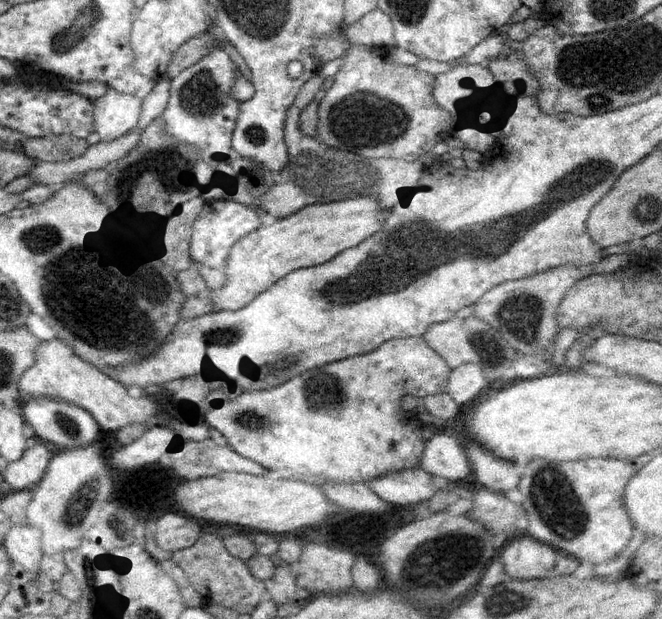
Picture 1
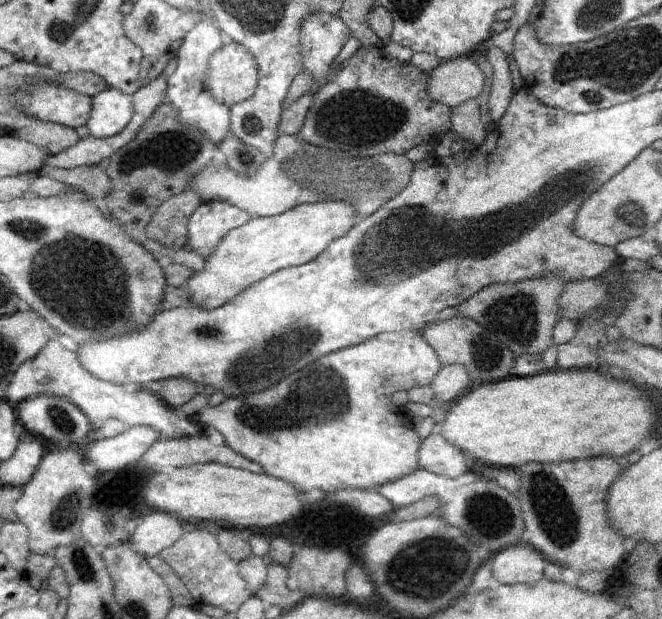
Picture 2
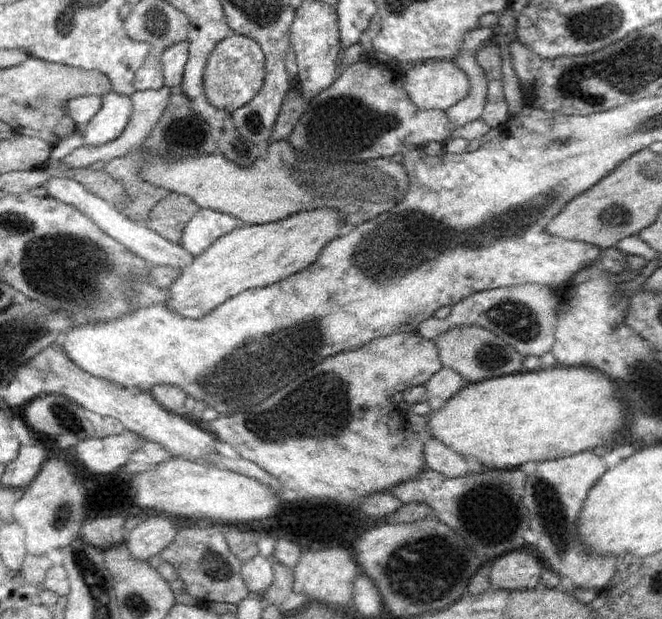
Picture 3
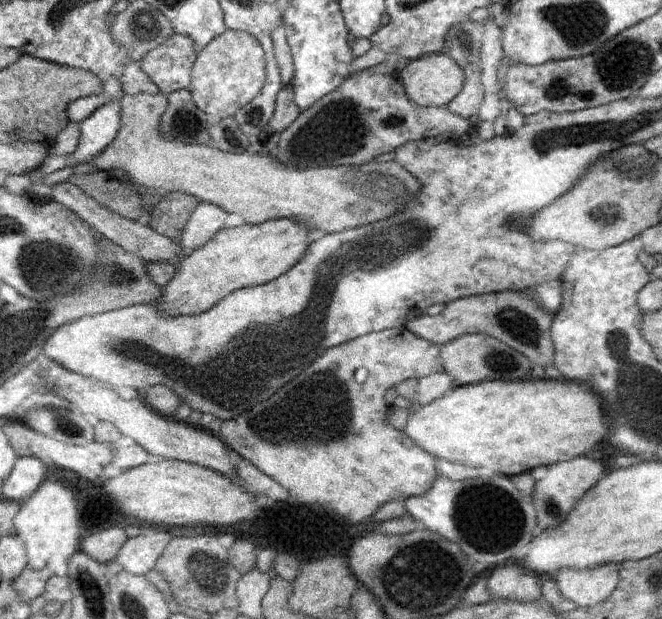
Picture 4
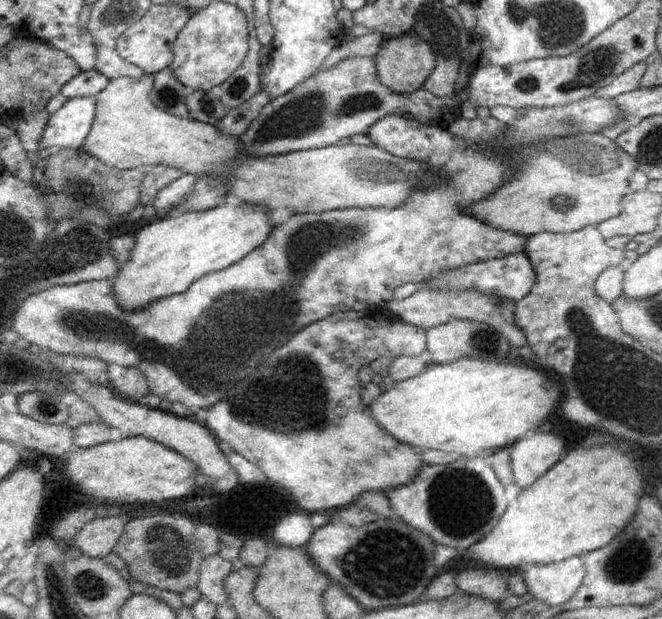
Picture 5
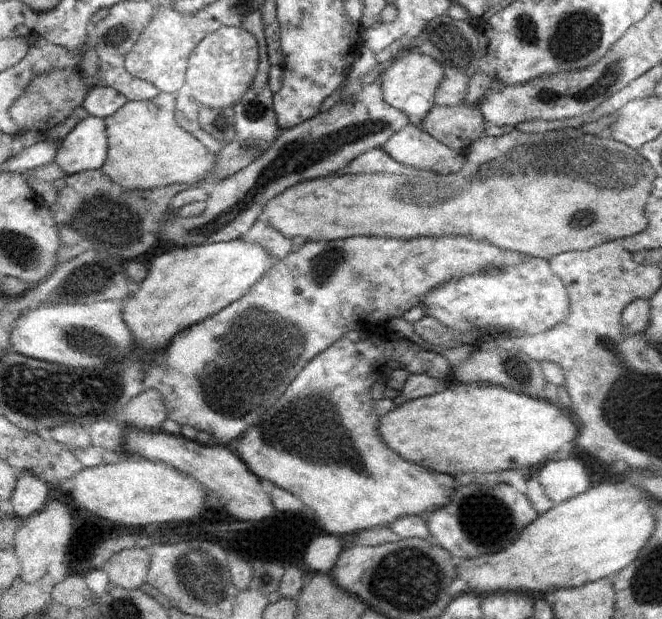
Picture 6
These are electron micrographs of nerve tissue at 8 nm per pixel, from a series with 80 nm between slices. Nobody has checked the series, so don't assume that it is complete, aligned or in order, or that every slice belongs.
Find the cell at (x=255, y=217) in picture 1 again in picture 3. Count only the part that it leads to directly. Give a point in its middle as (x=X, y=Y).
(x=207, y=225)

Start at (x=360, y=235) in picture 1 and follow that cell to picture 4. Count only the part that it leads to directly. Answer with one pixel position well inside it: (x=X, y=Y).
(x=248, y=255)

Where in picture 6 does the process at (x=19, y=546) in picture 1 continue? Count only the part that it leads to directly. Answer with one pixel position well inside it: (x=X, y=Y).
(x=5, y=570)

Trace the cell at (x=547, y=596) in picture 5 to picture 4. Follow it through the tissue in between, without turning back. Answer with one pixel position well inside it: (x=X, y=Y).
(x=586, y=588)

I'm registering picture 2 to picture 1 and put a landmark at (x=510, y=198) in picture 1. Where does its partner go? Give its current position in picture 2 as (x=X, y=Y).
(x=506, y=195)

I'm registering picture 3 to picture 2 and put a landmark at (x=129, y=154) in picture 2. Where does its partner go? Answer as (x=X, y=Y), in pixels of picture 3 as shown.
(x=131, y=152)

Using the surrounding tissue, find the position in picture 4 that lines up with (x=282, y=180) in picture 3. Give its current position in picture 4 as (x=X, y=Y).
(x=282, y=177)

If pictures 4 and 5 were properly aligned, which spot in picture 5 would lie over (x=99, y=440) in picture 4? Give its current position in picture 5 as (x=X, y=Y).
(x=75, y=419)

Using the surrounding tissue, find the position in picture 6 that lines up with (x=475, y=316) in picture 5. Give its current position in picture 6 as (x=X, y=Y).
(x=500, y=338)

